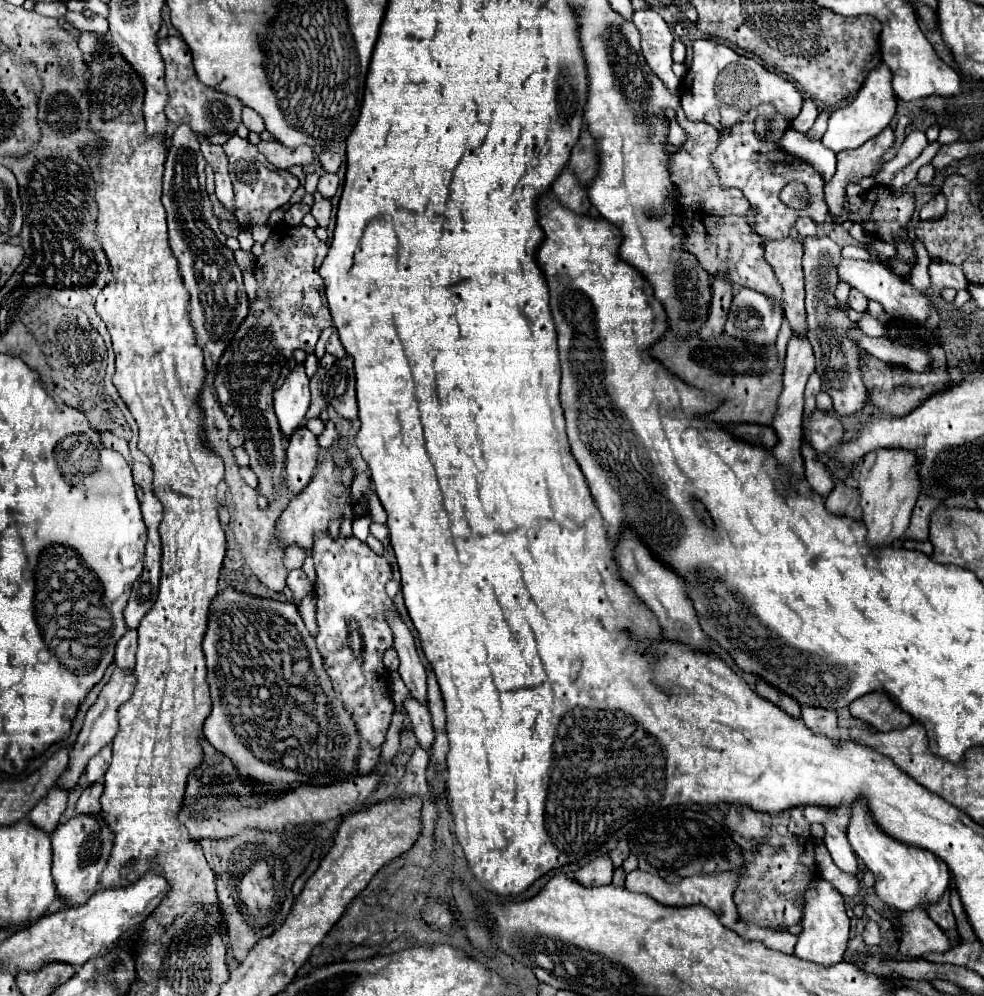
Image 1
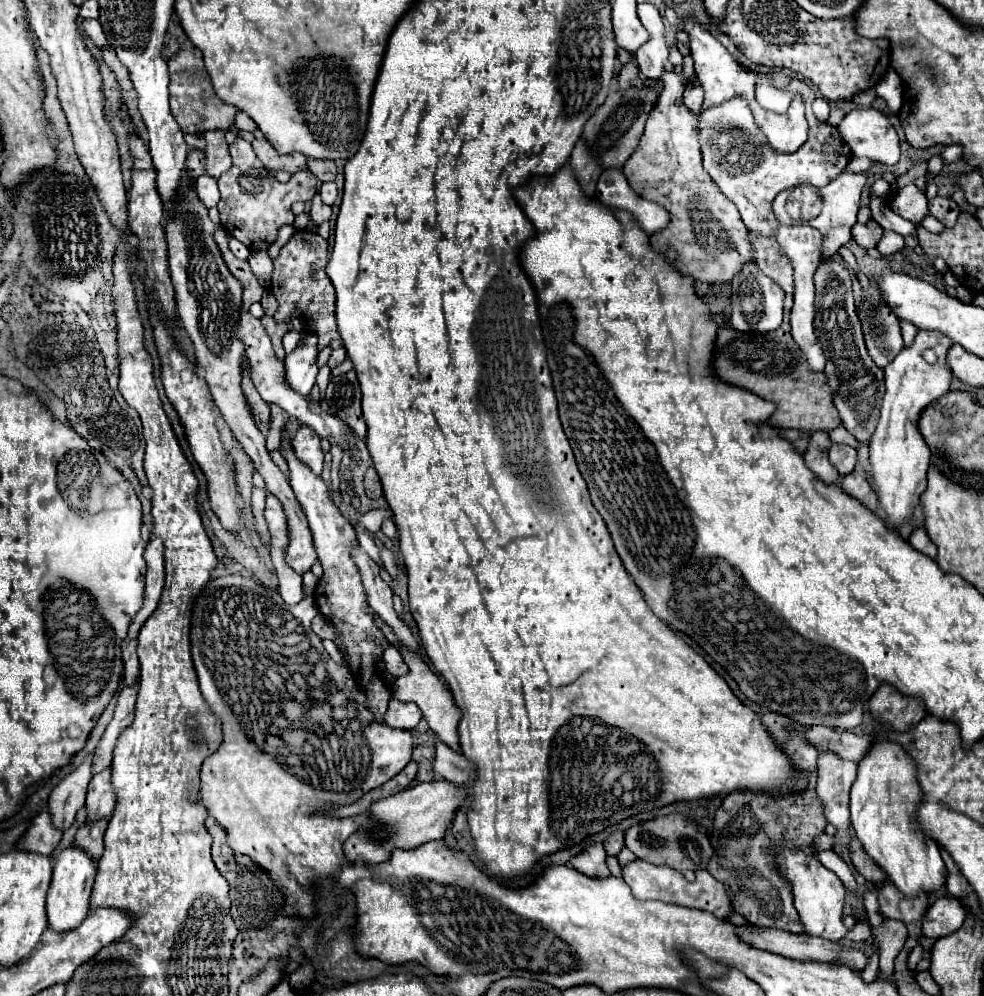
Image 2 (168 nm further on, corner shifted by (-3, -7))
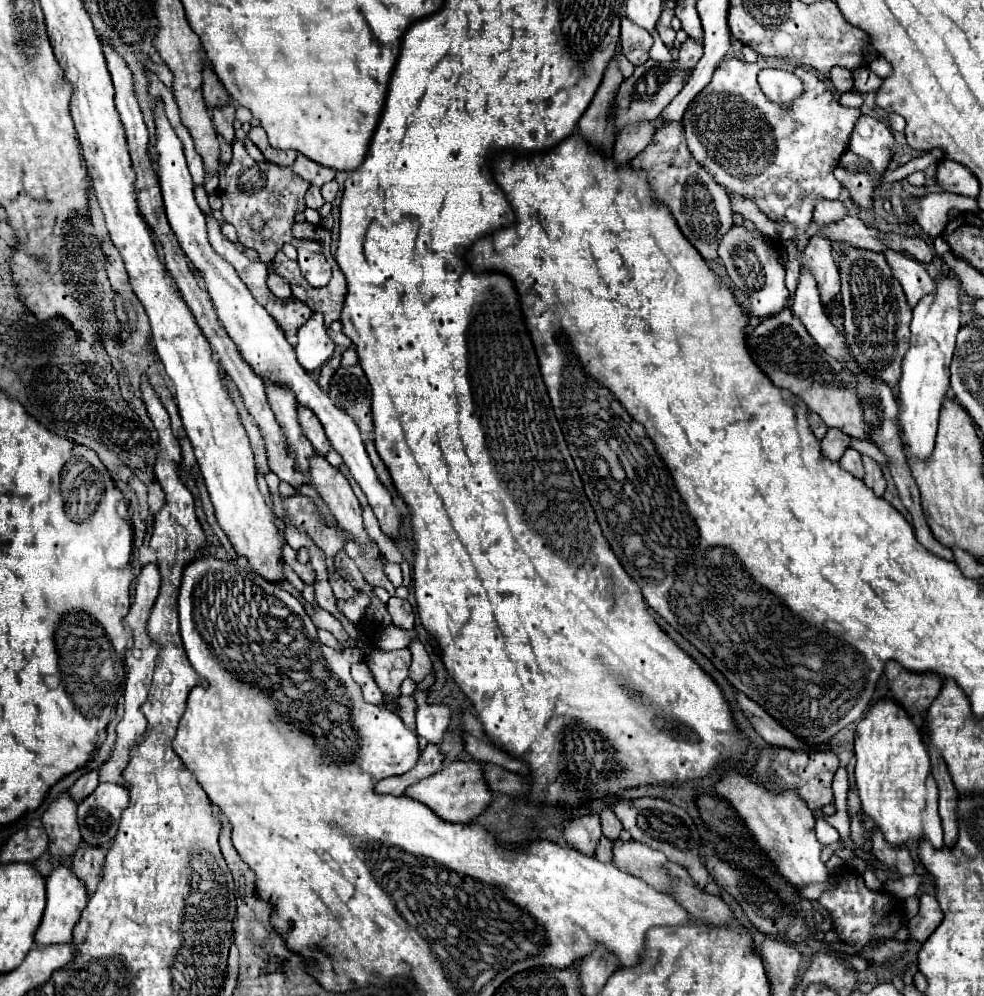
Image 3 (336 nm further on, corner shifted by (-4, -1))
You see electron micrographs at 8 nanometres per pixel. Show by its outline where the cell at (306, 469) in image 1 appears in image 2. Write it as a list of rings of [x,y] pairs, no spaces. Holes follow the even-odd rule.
[[[301,425],[299,431],[295,433],[293,437],[293,449],[295,449],[295,455],[299,457],[299,461],[303,461],[305,465],[311,467],[313,473],[321,473],[323,469],[323,451],[321,451],[321,445],[319,445],[319,435],[307,427],[307,425]]]

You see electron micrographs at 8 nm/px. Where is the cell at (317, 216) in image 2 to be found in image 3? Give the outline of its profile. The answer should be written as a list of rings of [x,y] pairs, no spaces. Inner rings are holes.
[[[310,187],[308,193],[306,193],[306,207],[320,209],[322,205],[324,205],[324,199],[320,195],[320,187]]]

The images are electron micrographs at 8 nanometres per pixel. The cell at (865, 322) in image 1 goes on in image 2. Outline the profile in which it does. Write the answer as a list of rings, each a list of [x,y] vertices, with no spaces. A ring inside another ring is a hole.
[[[919,331],[909,347],[889,363],[885,369],[887,393],[881,403],[881,417],[871,437],[871,465],[877,483],[879,505],[883,505],[887,517],[885,523],[897,529],[901,523],[913,517],[913,509],[919,505],[919,497],[927,487],[927,469],[931,463],[931,449],[925,443],[917,423],[921,413],[939,397],[949,391],[951,369],[947,365],[947,353],[953,341],[941,331]]]

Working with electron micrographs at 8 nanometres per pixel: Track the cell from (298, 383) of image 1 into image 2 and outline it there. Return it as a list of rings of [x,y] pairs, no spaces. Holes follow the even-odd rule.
[[[303,333],[301,343],[285,355],[285,369],[287,369],[287,381],[291,383],[297,393],[311,393],[311,387],[315,385],[317,377],[317,335],[315,333]]]

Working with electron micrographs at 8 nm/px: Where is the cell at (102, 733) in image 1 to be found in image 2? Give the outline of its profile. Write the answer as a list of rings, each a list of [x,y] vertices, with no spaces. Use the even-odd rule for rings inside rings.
[[[89,755],[83,765],[67,775],[49,795],[49,815],[53,821],[53,827],[59,831],[65,831],[73,825],[77,811],[85,805],[85,793],[91,775],[91,759]]]

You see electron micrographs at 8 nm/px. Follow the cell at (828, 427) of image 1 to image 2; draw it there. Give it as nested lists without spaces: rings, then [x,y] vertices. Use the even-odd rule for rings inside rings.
[[[833,443],[831,449],[829,449],[829,459],[835,465],[835,469],[839,471],[839,475],[845,477],[845,475],[849,475],[855,469],[857,451],[853,447],[849,447],[849,445],[837,445],[837,443]]]

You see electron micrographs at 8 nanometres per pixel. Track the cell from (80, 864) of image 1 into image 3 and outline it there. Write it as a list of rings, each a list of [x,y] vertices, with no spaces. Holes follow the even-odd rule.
[[[60,863],[60,865],[54,865],[54,869],[50,871],[50,875],[46,879],[46,891],[48,891],[46,893],[46,909],[44,909],[42,923],[36,931],[36,943],[50,945],[50,943],[72,941],[74,925],[78,923],[78,917],[88,901],[88,891],[86,891],[82,879],[68,865]]]

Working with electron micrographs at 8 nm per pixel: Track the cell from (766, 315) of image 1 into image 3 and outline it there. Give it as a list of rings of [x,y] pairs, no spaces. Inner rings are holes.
[[[740,223],[732,227],[732,231],[728,231],[718,247],[718,255],[722,259],[722,263],[726,265],[726,271],[732,279],[732,283],[744,291],[748,295],[750,305],[748,305],[748,315],[750,317],[770,317],[776,315],[784,309],[784,303],[788,299],[788,289],[784,285],[784,265],[780,261],[778,253],[772,253],[770,245],[766,245],[766,241],[752,237]]]

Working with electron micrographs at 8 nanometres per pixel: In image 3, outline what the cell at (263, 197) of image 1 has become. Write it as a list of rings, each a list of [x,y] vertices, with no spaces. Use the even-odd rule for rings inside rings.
[[[236,139],[232,143],[232,151],[234,151],[234,157],[222,169],[220,187],[218,187],[218,195],[222,199],[224,221],[232,223],[236,227],[238,241],[244,247],[256,249],[260,259],[270,263],[274,259],[276,251],[280,251],[284,243],[292,241],[290,227],[294,225],[294,215],[306,209],[304,195],[306,195],[310,183],[302,181],[302,177],[298,177],[290,167],[280,167],[280,165],[272,165],[272,163],[256,163],[248,155],[244,141],[240,141],[240,139]],[[254,215],[260,215],[264,221],[262,229],[258,229],[258,231],[250,227],[250,219]]]

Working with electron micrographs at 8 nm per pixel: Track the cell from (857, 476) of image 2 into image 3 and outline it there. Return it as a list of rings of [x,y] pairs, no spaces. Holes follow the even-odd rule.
[[[862,455],[862,463],[864,463],[864,485],[866,487],[870,487],[874,493],[876,493],[876,497],[882,497],[884,495],[884,489],[886,489],[886,481],[884,481],[884,477],[882,477],[882,471],[880,471],[880,465],[874,461],[874,459],[870,459],[868,455]]]

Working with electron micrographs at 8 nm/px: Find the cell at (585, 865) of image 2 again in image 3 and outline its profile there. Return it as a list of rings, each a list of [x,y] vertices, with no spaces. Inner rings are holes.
[[[598,815],[574,819],[564,829],[564,841],[568,843],[568,847],[576,849],[578,853],[582,851],[588,857],[592,857],[596,853],[600,837],[602,837],[602,831],[600,831],[600,817]]]

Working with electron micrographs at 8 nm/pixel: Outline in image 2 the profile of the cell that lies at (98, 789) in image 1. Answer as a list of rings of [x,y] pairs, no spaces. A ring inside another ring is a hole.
[[[99,819],[99,823],[95,823],[93,827],[89,827],[85,823],[75,835],[75,847],[83,849],[87,855],[91,855],[91,859],[99,861],[99,857],[103,855],[103,847],[105,847],[105,843],[103,843],[105,827],[107,827],[105,819]]]

